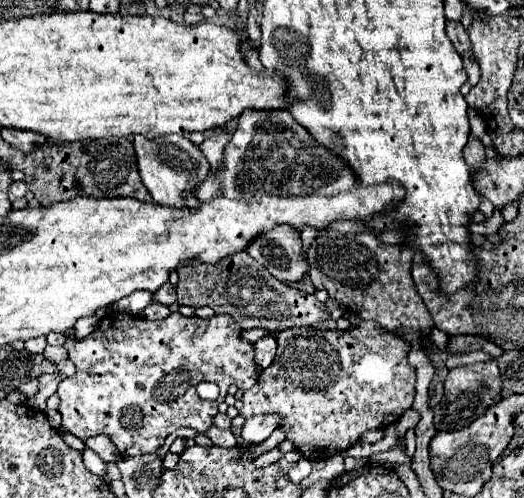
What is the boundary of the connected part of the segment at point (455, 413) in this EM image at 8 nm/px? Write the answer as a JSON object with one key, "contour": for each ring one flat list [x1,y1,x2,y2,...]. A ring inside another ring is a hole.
{"contour":[[497,360,473,362,469,366,453,368,453,370,449,370,449,374,447,374,443,384,445,384,443,400,433,408,433,414,435,414,433,424,435,424,437,432,467,428,473,420,483,416,483,412,489,406,499,402,499,400,495,400,495,396,501,396,501,378,499,378]]}

